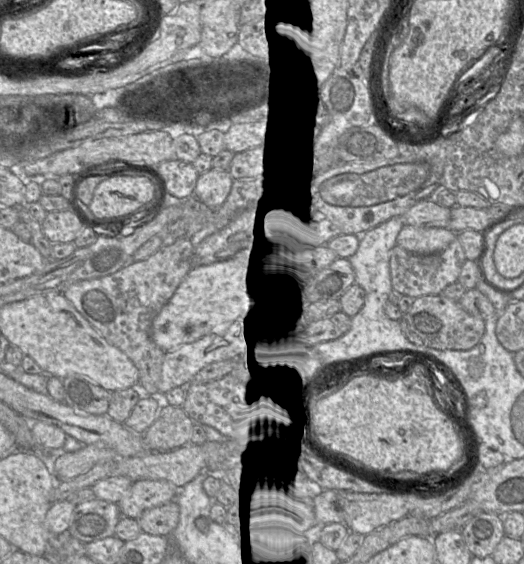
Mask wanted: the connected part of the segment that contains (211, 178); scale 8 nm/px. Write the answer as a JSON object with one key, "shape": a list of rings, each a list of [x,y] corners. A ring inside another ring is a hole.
{"shape":[[[212,168],[198,177],[193,196],[210,209],[218,209],[226,201],[232,184],[229,171]]]}

